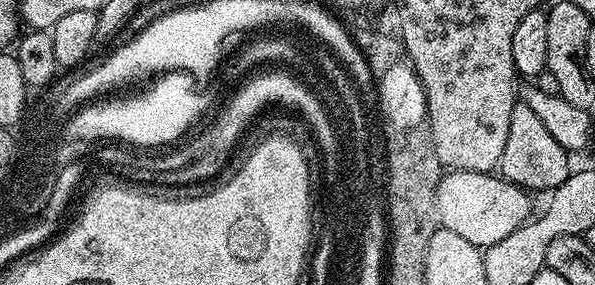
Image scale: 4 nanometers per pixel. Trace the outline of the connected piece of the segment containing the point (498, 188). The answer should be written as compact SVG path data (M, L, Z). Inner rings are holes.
M450 170L438 183L436 216L441 227L453 230L455 234L460 234L460 238L472 242L472 246L485 250L500 242L500 238L508 238L512 230L531 219L530 196L526 188L498 174Z

